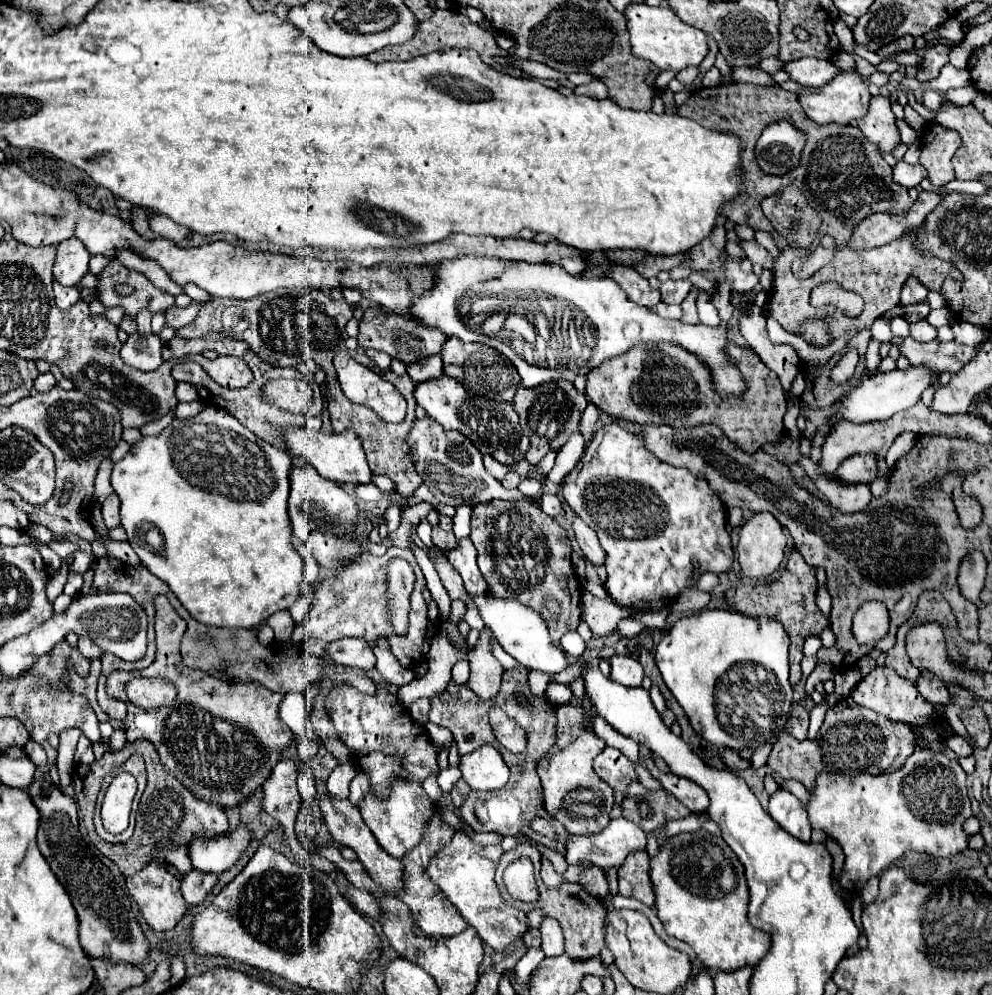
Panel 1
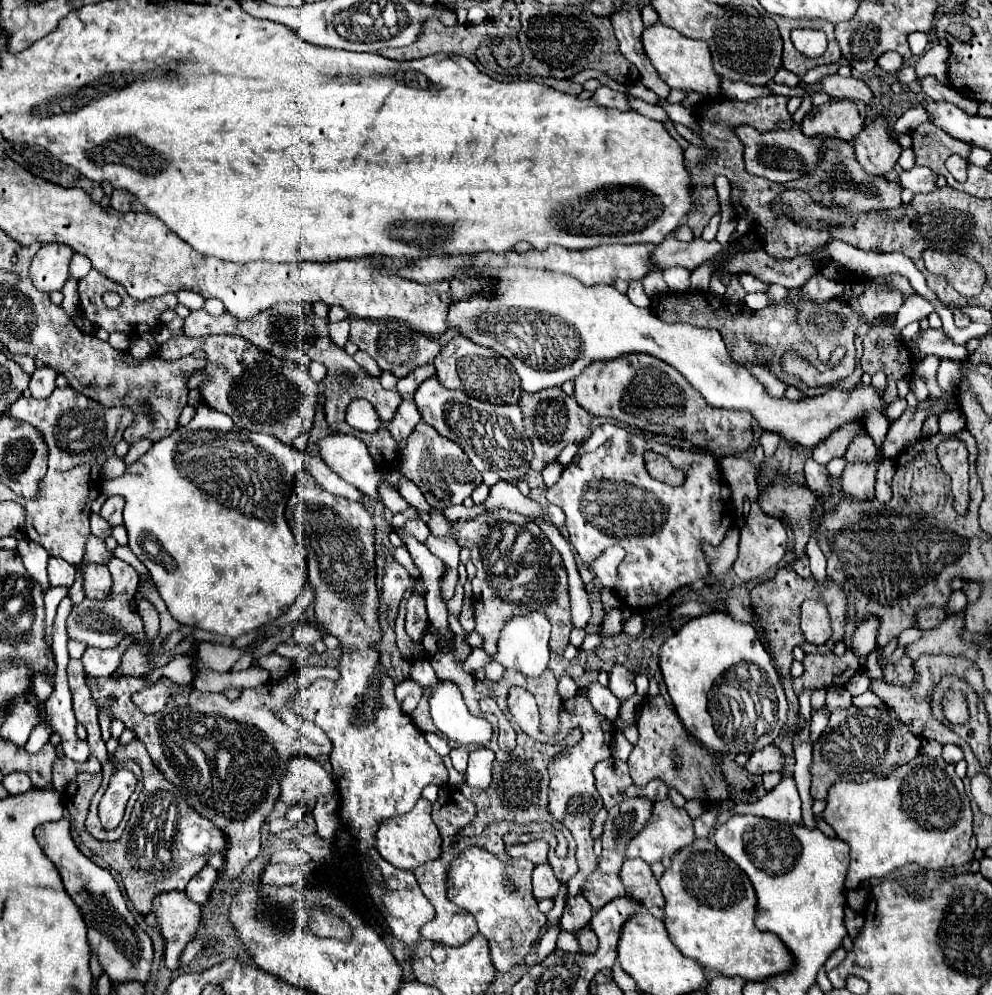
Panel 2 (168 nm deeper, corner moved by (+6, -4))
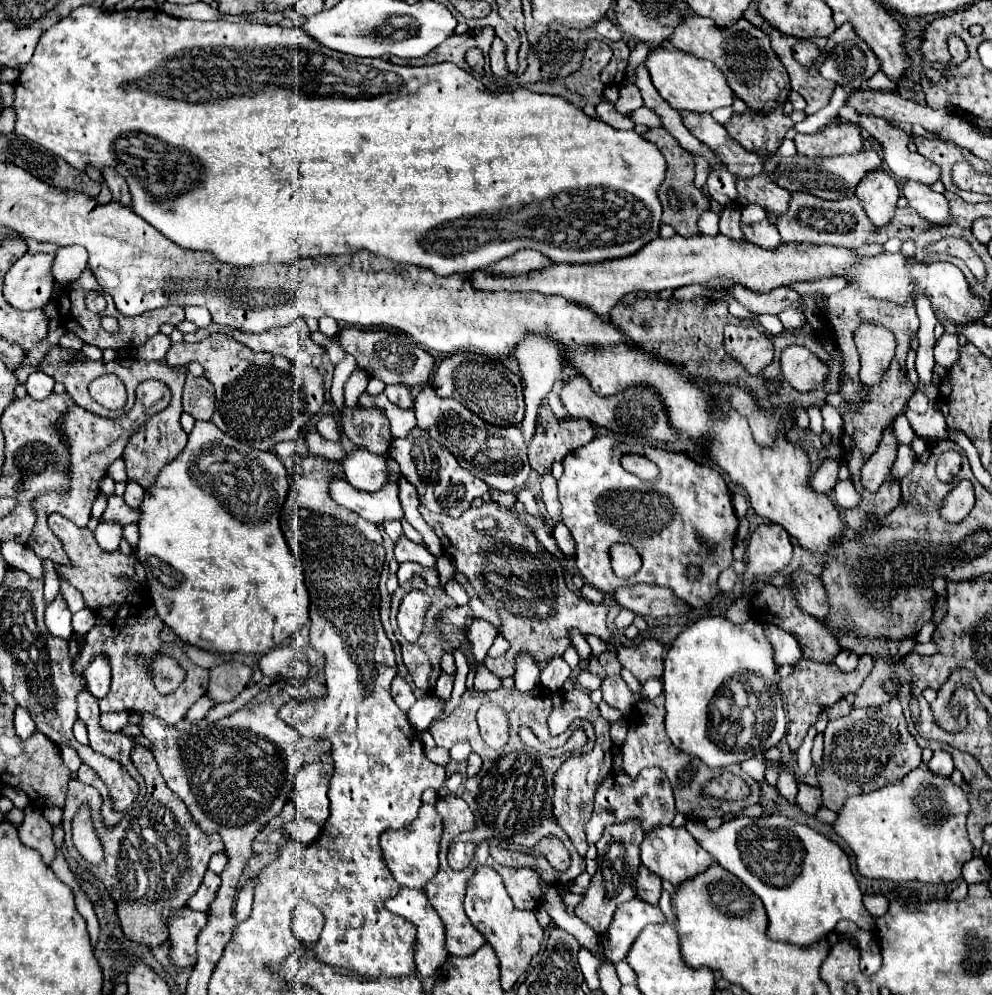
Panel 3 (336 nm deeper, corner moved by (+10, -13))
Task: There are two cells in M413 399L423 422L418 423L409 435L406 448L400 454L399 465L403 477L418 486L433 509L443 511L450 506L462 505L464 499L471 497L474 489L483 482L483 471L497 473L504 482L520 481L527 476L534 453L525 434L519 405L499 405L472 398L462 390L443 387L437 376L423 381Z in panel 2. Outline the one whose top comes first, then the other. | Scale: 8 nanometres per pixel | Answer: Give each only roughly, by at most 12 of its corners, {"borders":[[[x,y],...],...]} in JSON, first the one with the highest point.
{"borders":[[[423,381],[423,422],[478,471],[527,476],[534,453],[519,405]],[[424,422],[400,458],[428,504],[462,505],[483,482],[464,450]]]}

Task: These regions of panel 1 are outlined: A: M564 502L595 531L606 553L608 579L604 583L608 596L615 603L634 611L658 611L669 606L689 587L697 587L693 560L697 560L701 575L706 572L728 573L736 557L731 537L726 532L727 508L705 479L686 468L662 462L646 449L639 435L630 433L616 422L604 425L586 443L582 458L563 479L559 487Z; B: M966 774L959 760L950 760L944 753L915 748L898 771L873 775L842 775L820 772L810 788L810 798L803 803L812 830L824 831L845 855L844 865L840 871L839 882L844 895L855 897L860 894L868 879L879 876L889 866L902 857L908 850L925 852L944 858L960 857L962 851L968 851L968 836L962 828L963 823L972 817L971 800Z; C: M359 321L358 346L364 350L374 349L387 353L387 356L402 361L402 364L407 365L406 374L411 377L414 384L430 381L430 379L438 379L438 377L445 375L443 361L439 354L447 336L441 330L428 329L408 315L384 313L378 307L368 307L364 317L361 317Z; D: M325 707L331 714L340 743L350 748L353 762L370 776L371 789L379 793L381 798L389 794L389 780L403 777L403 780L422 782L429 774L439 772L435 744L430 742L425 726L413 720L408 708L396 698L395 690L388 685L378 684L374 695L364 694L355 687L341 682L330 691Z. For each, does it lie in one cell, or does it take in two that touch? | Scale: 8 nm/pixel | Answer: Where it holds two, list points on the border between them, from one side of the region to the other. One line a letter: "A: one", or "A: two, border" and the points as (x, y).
A: one
B: one
C: two, border (438, 354), (435, 353), (420, 360), (415, 360), (407, 366)
D: one

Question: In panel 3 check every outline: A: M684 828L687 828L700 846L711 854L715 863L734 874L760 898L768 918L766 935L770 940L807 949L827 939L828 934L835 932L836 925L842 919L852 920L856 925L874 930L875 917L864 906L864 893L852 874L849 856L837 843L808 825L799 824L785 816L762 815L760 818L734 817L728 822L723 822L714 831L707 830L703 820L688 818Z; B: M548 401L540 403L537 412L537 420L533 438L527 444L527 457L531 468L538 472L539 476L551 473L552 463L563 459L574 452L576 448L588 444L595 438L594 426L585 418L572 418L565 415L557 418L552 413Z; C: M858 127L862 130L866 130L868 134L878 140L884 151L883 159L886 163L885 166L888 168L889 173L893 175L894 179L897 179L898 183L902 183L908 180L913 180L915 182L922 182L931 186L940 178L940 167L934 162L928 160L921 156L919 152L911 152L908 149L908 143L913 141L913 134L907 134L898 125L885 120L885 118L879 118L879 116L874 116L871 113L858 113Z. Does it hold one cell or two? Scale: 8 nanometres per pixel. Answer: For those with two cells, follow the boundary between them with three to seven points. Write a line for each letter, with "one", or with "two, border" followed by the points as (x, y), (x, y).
A: one
B: one
C: one

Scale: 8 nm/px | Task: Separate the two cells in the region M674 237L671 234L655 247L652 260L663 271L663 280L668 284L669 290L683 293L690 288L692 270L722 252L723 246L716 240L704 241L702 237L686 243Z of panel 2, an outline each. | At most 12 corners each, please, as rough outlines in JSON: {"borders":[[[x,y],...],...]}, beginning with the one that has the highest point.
{"borders":[[[674,237],[655,247],[659,270],[680,265],[692,271],[723,246],[698,237]],[[680,265],[663,271],[669,290],[683,293],[690,288],[692,271]]]}

